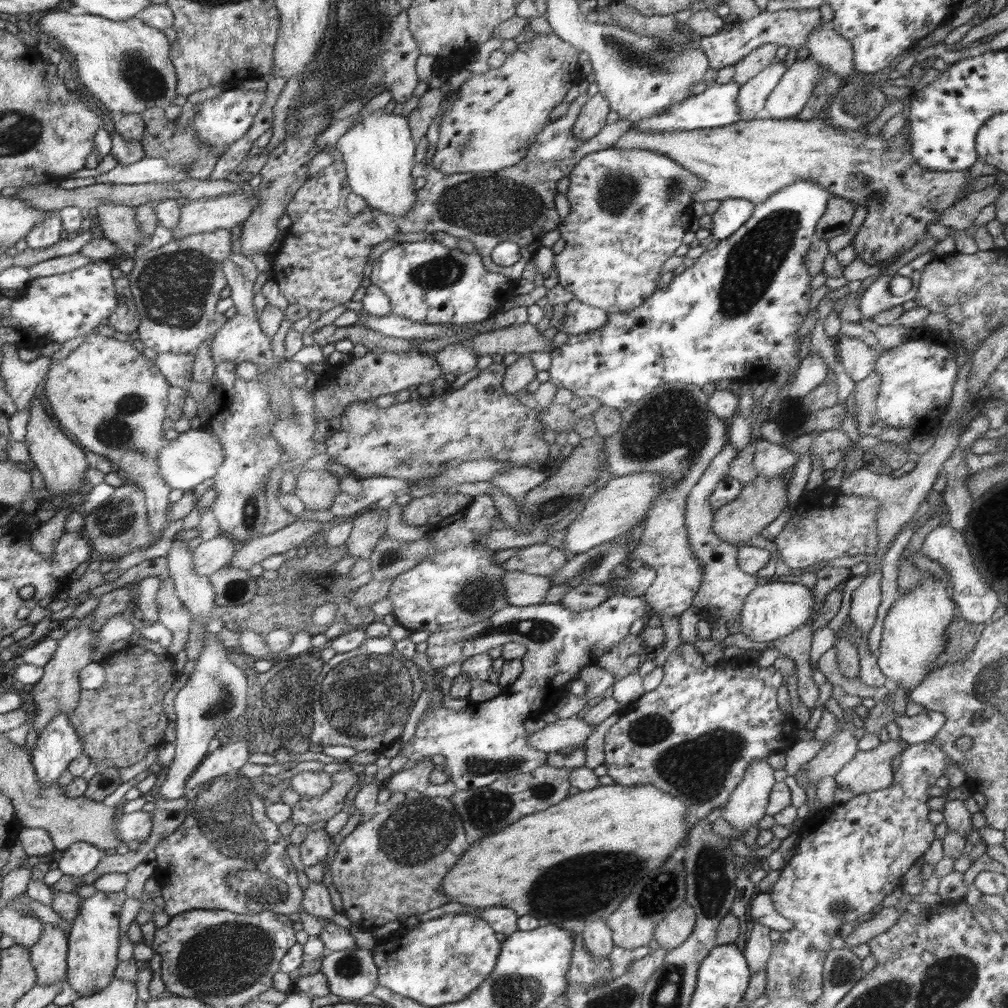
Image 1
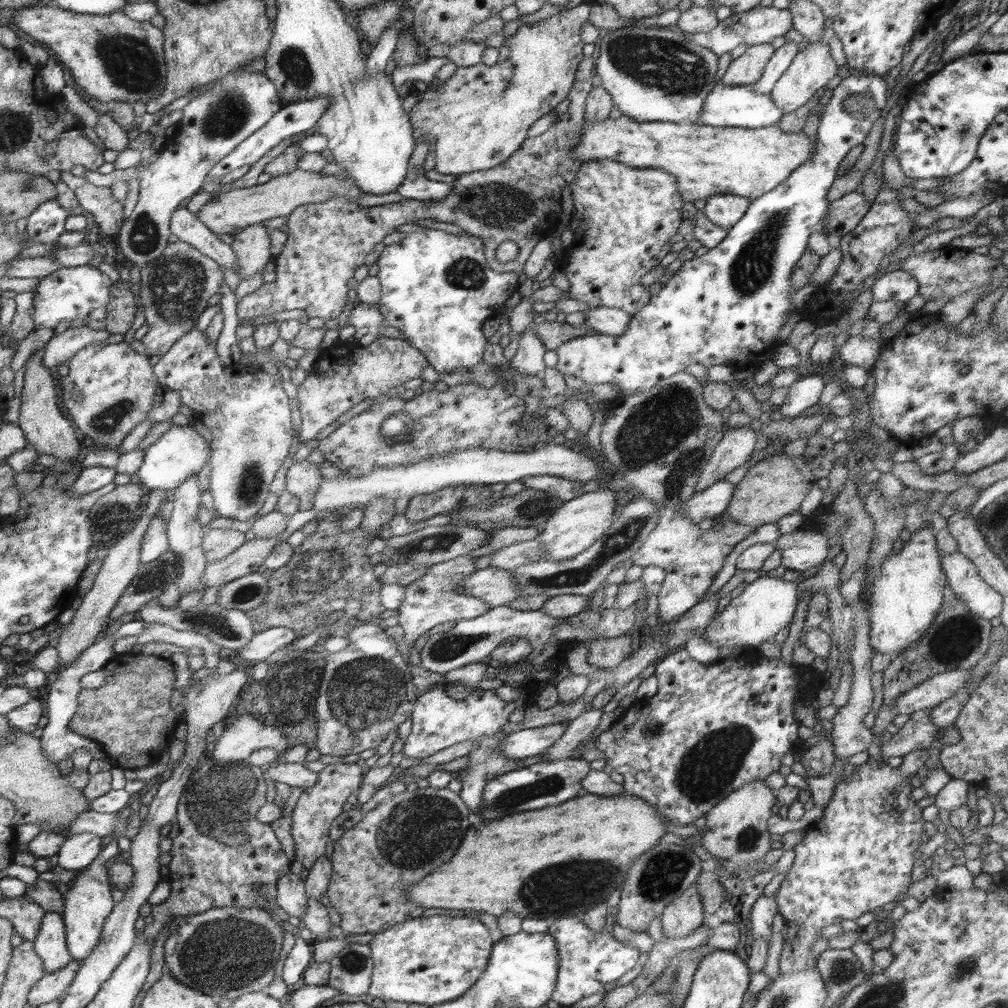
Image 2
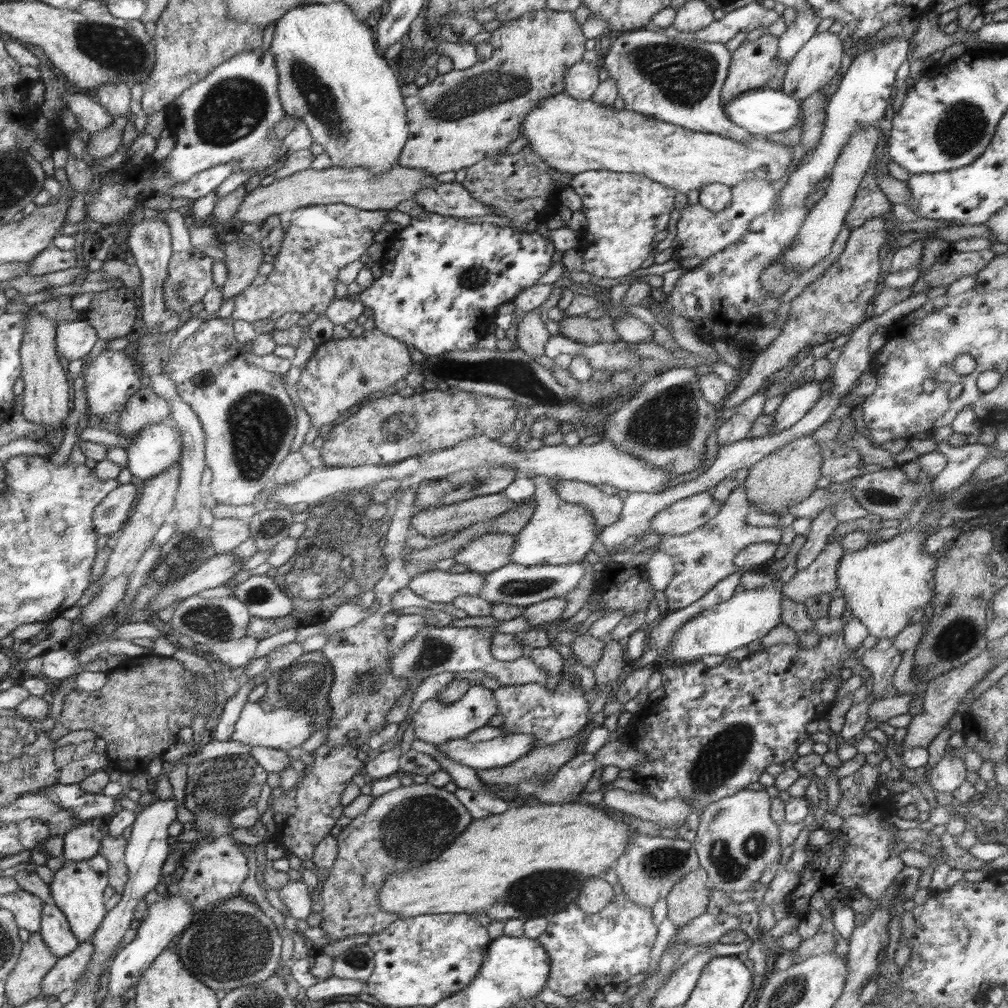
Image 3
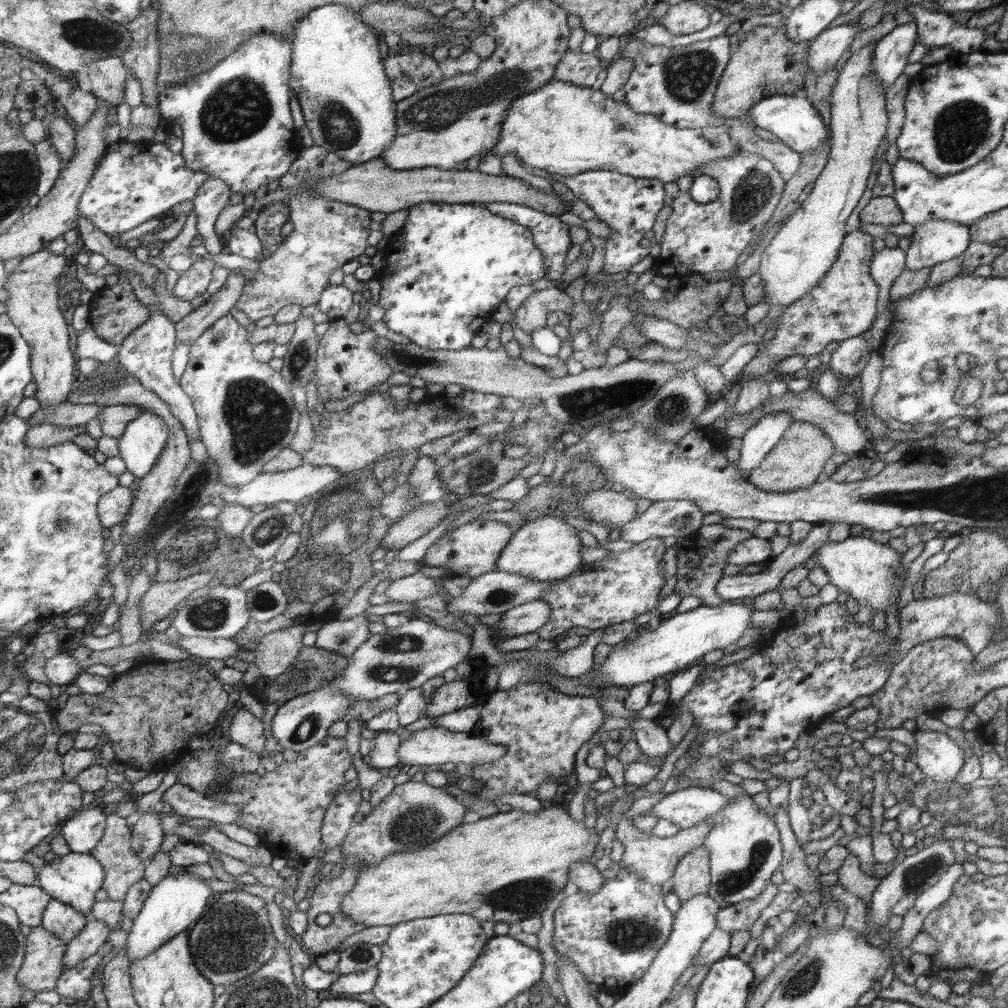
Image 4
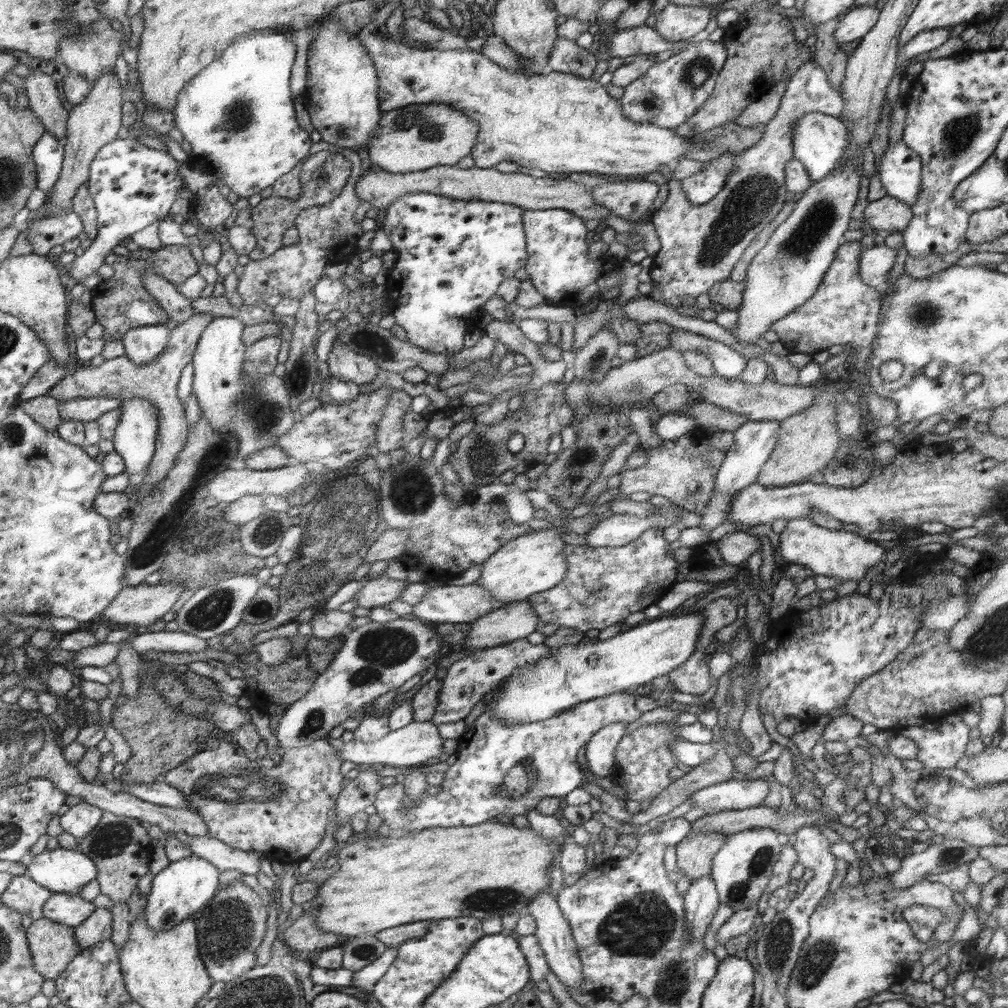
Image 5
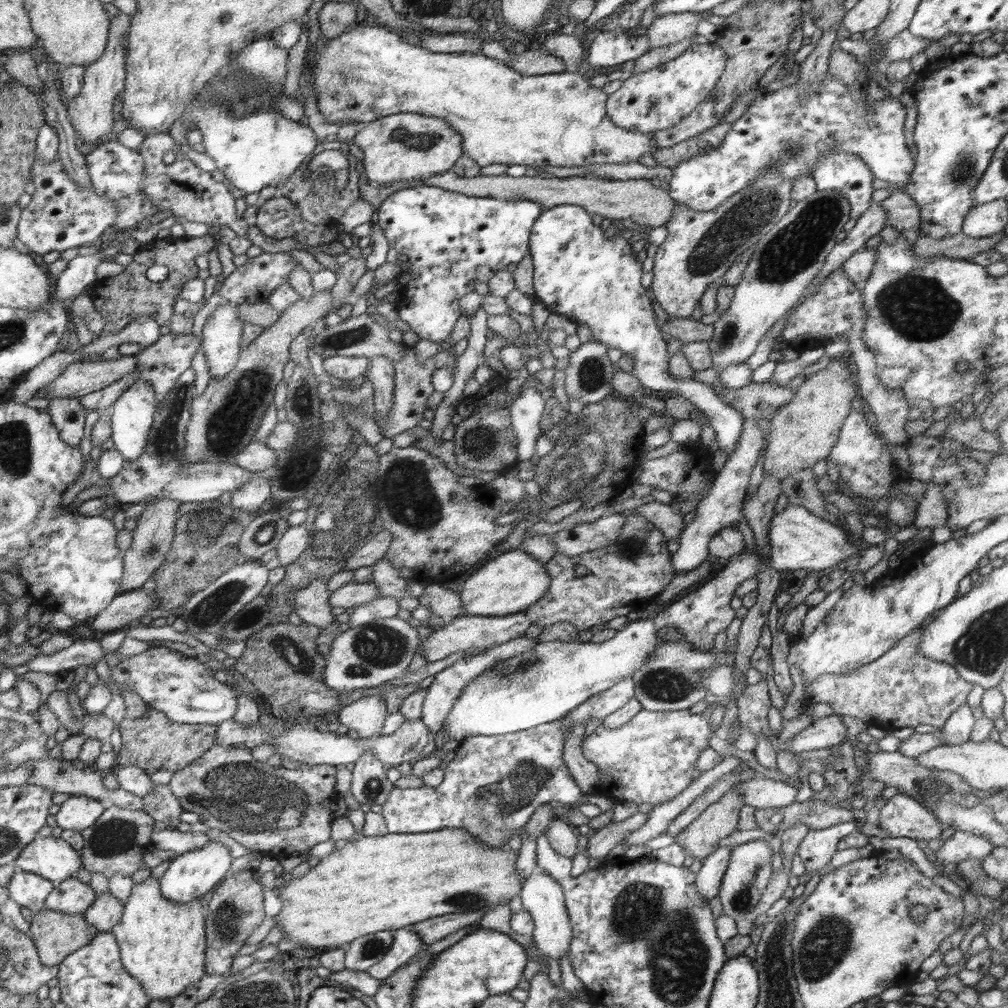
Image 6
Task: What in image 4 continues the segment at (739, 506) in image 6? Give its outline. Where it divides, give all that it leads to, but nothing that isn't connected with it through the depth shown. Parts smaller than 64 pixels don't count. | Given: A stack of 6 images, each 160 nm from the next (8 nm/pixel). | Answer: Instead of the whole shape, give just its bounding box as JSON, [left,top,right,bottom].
[734,412,794,476]

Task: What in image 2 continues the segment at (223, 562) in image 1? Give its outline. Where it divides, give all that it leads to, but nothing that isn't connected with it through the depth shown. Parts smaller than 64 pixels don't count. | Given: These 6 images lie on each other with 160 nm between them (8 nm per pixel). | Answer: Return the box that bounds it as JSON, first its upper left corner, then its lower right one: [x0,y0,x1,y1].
[202,529,246,563]

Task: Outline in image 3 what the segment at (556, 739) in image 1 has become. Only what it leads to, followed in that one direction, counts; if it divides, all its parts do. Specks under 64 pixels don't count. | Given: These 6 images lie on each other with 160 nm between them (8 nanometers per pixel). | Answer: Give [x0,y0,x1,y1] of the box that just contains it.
[439,734,535,770]

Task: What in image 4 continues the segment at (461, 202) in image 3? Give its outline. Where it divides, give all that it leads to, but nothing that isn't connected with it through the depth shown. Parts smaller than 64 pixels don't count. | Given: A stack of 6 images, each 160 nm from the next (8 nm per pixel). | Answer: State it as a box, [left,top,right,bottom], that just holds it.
[479,202,570,287]

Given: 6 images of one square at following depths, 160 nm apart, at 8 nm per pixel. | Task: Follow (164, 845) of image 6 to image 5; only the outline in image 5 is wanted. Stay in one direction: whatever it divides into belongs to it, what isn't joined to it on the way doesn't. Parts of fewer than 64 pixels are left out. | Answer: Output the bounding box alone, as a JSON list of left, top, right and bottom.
[186,837,264,875]

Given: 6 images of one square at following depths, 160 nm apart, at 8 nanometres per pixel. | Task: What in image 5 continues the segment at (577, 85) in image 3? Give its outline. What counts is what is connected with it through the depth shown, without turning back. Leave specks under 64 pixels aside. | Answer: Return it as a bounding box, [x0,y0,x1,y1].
[548,36,598,79]

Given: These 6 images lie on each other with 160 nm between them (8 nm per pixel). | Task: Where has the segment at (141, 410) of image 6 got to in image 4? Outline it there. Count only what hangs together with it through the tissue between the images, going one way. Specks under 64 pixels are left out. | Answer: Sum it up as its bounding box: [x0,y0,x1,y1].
[118,411,170,477]

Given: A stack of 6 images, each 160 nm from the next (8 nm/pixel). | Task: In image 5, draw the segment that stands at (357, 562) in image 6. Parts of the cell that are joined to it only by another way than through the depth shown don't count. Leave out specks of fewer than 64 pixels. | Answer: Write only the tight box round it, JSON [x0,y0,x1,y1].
[365,529,409,562]

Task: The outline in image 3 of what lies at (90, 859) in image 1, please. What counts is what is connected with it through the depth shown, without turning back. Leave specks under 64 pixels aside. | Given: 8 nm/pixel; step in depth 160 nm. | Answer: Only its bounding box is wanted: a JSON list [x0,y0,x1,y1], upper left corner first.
[63,821,105,861]

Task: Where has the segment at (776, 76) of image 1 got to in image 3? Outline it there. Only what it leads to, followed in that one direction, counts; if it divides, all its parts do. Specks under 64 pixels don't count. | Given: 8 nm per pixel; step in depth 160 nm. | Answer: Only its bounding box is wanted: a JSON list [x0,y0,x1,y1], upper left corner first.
[779,7,820,63]

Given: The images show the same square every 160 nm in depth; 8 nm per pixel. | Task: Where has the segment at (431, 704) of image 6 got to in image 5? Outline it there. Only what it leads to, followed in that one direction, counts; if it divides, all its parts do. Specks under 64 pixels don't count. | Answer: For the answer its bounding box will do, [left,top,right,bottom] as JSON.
[430,638,552,726]

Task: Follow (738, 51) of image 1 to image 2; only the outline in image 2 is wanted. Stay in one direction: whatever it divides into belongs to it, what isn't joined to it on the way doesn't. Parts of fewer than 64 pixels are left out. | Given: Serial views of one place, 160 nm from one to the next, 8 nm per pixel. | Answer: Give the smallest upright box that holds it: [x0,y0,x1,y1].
[685,6,793,57]

